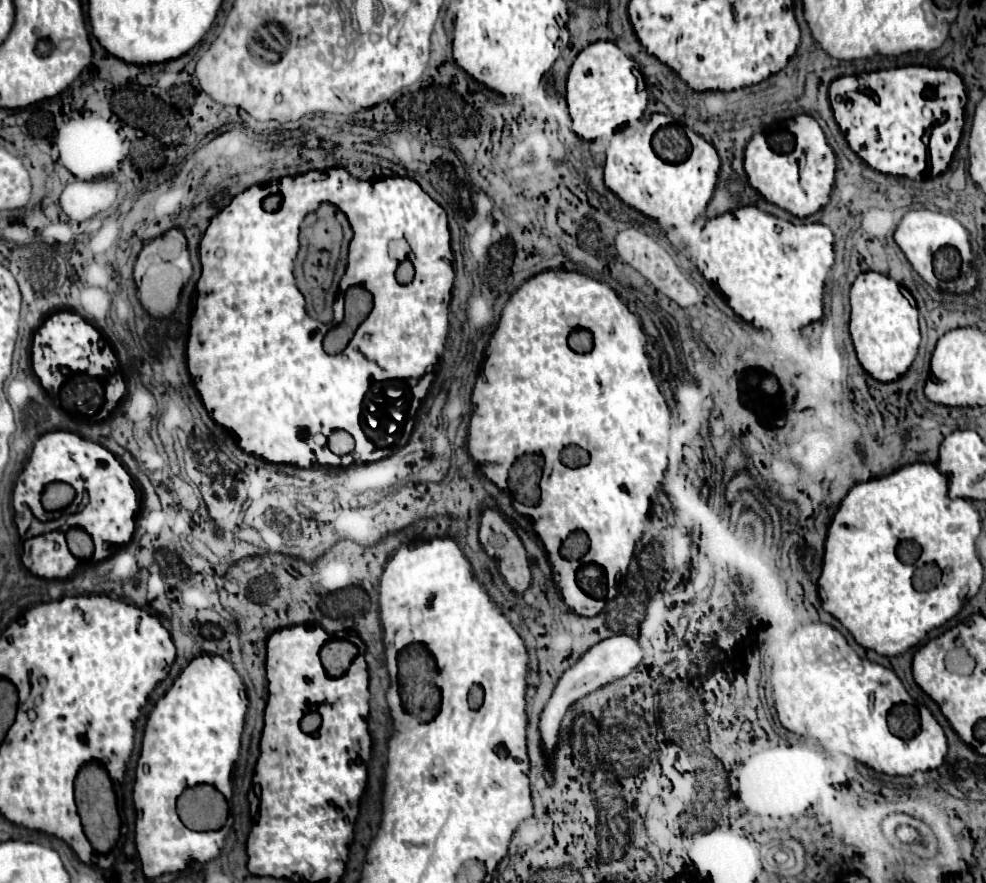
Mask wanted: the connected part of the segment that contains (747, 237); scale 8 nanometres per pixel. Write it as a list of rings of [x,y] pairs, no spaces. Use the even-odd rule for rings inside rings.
[[[739,207],[705,223],[693,261],[703,277],[727,297],[729,307],[741,319],[757,329],[795,329],[821,319],[825,277],[833,265],[833,257],[833,233],[829,227],[821,223],[793,225],[757,207]]]

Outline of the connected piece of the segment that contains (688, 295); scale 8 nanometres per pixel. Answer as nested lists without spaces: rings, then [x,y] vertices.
[[[631,227],[631,229],[623,229],[617,233],[615,237],[615,245],[617,245],[617,251],[619,255],[623,257],[623,261],[627,261],[633,269],[637,269],[645,279],[649,279],[653,283],[653,287],[657,291],[661,291],[663,295],[667,295],[669,299],[677,301],[681,307],[689,307],[689,305],[695,305],[697,303],[697,289],[691,281],[687,281],[687,277],[681,273],[681,269],[677,267],[677,263],[673,261],[673,257],[653,239],[649,237],[647,233]]]

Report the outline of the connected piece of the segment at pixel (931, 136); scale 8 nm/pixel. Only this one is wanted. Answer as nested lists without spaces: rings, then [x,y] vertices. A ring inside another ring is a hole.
[[[910,65],[901,69],[839,77],[831,83],[829,93],[835,119],[849,147],[875,171],[887,175],[901,175],[909,179],[933,179],[948,169],[951,157],[961,139],[961,129],[965,119],[963,113],[967,103],[967,93],[957,73],[947,69]]]

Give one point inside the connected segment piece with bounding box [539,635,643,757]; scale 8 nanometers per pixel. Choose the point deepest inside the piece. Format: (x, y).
(615, 657)

